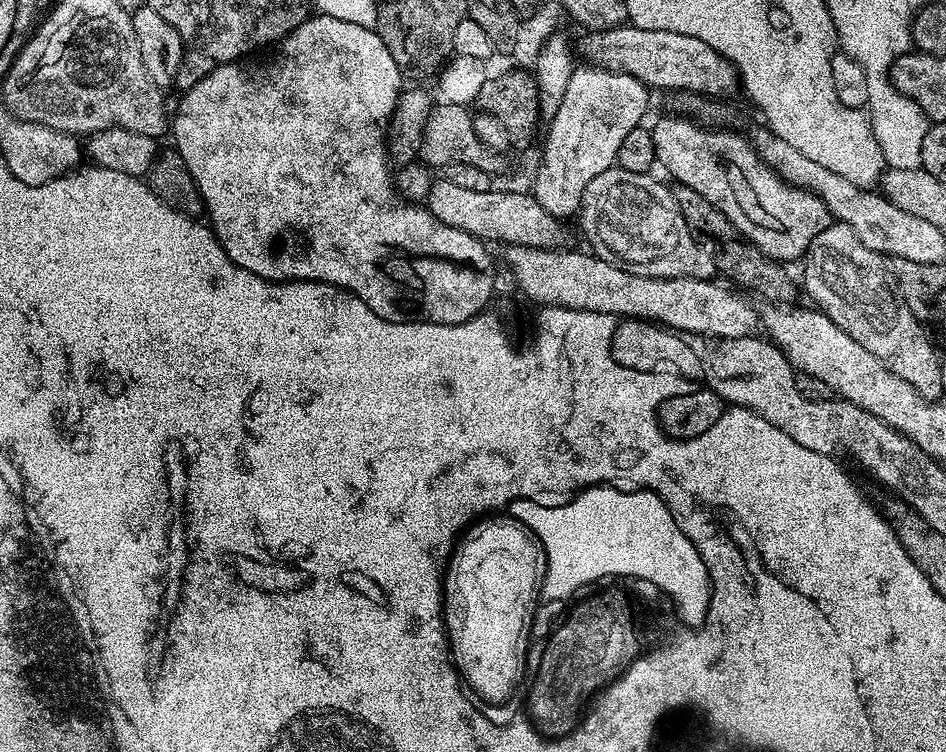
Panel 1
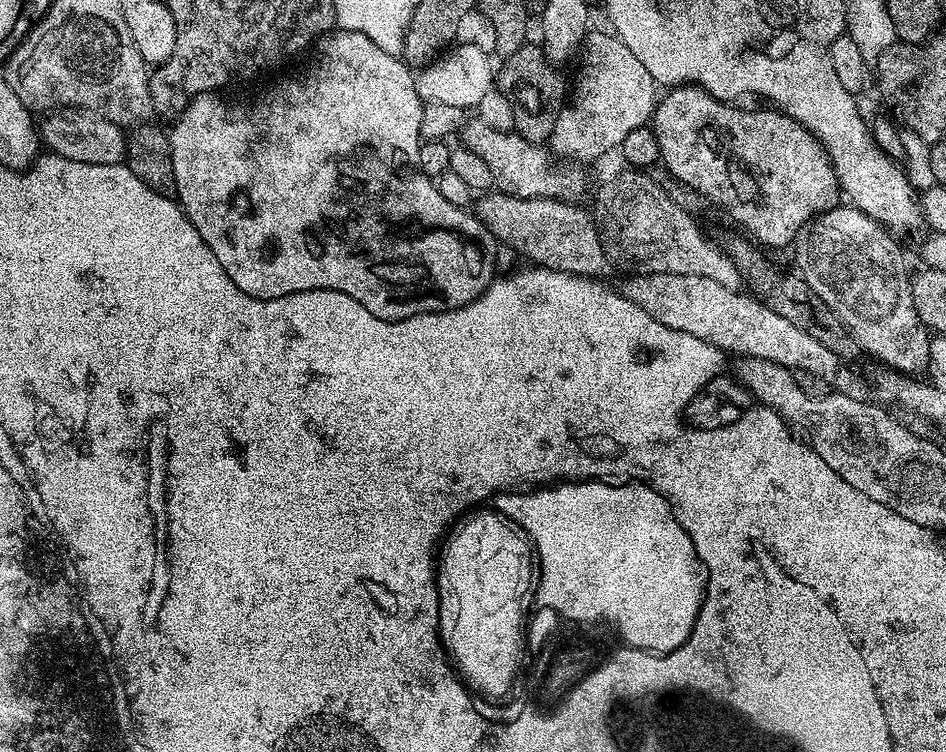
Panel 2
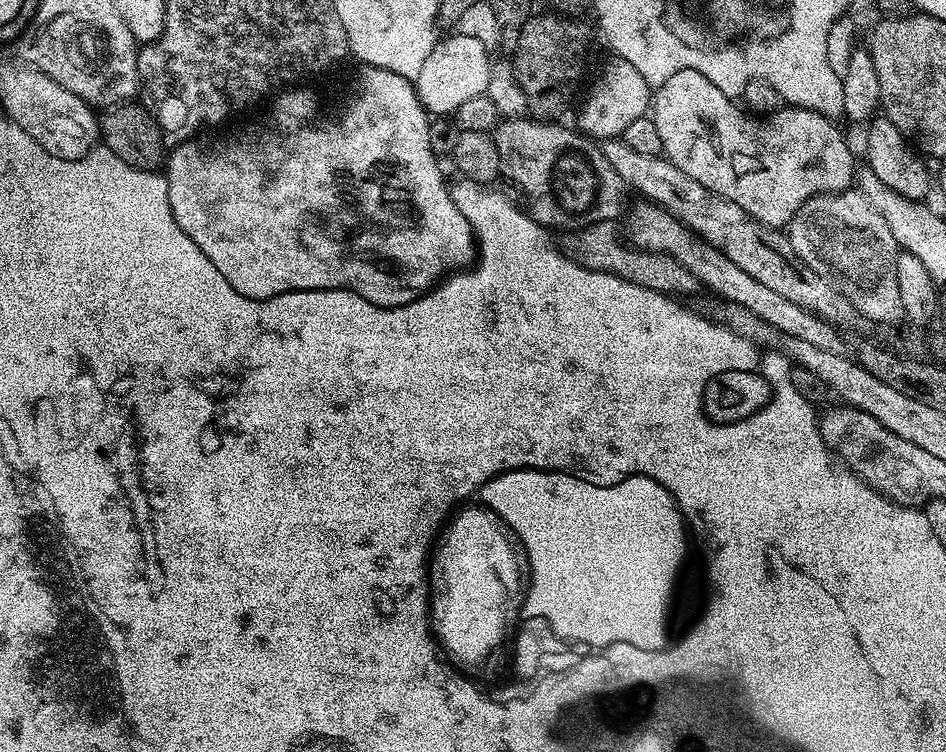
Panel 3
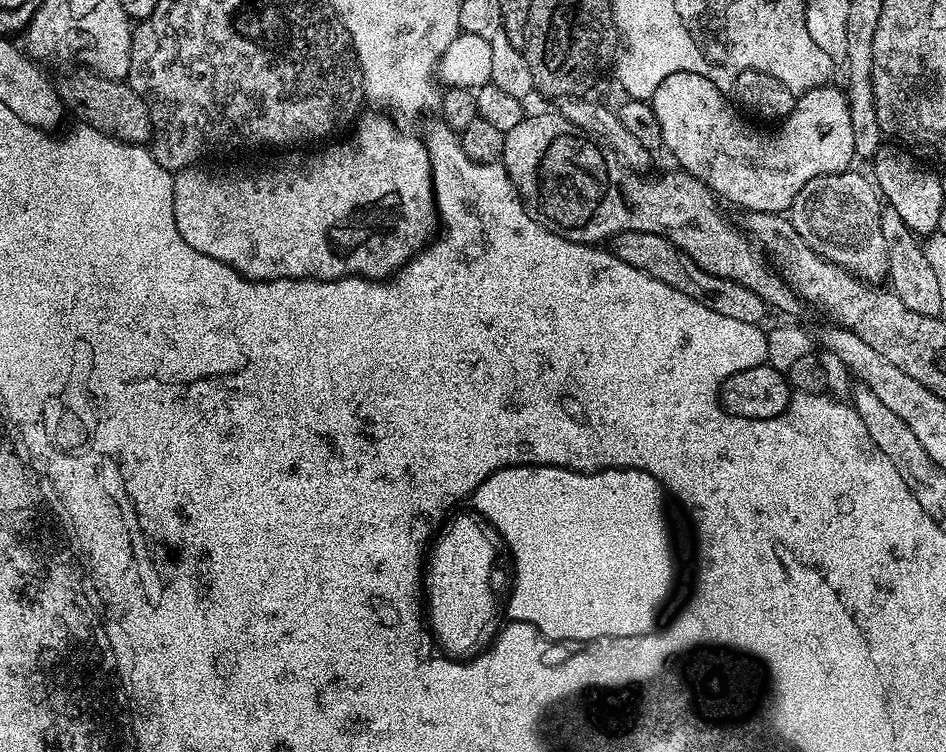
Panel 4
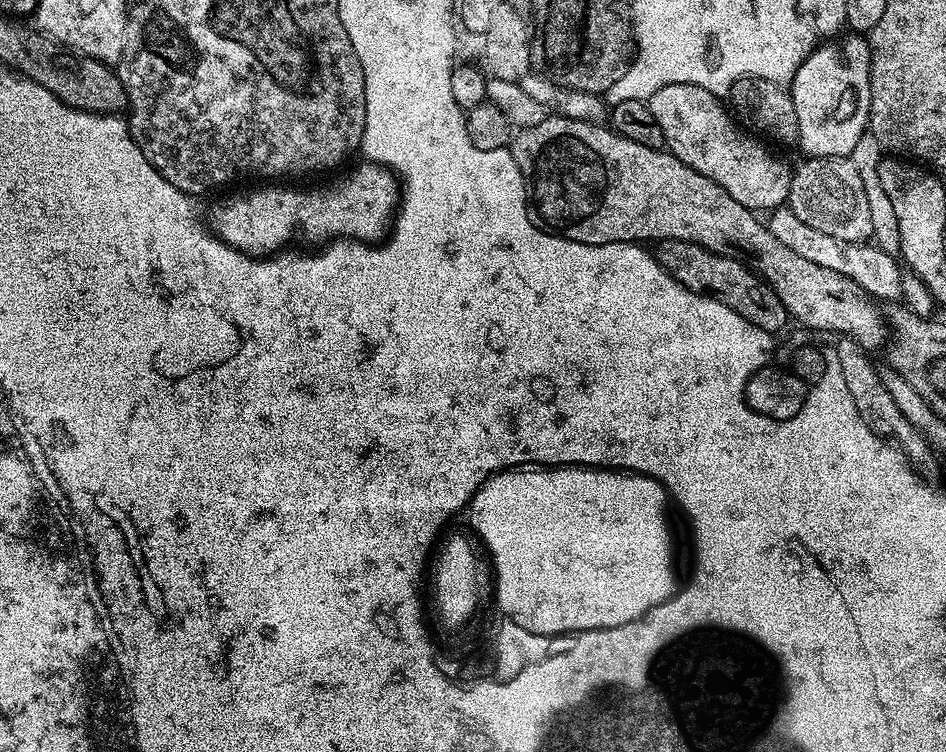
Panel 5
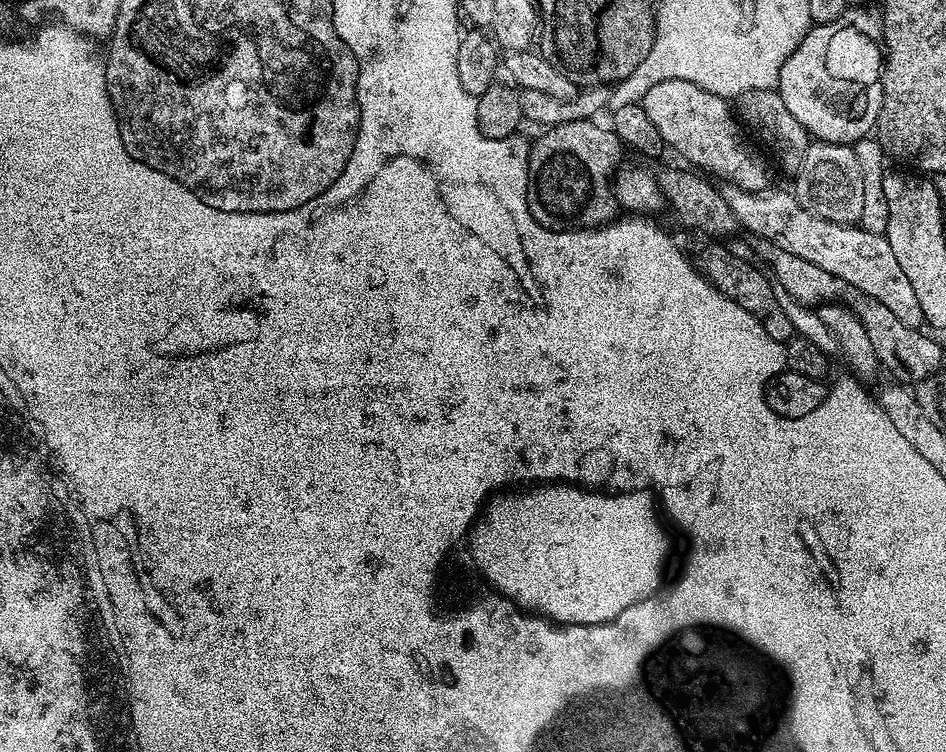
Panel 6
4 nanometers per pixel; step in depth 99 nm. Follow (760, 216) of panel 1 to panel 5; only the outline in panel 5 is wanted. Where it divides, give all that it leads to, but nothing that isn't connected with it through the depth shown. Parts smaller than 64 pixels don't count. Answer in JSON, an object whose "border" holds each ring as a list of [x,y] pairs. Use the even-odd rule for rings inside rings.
{"border":[[[844,34],[839,38],[829,39],[827,42],[820,42],[812,49],[811,58],[805,60],[804,67],[796,71],[796,80],[800,84],[800,96],[794,99],[794,114],[798,114],[798,134],[800,141],[798,148],[805,153],[805,157],[814,156],[847,156],[851,157],[854,146],[858,143],[858,138],[862,138],[864,132],[869,131],[868,115],[870,114],[870,70],[872,69],[872,46],[871,43],[863,35],[860,34]],[[695,82],[662,86],[647,103],[650,114],[662,126],[667,151],[698,170],[698,174],[706,174],[718,182],[734,202],[742,202],[742,206],[753,210],[775,210],[787,201],[789,169],[784,169],[755,135],[747,136],[728,117],[725,101],[709,88]]]}

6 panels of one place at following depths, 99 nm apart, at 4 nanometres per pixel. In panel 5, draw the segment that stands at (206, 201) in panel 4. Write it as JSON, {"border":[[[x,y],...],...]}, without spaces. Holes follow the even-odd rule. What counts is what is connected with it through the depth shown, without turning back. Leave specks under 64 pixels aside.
{"border":[[[373,163],[364,167],[368,168],[358,169],[333,188],[312,188],[303,192],[300,188],[256,186],[253,192],[232,196],[213,210],[211,231],[231,248],[261,258],[287,249],[295,236],[305,240],[308,246],[320,246],[341,238],[383,241],[398,211],[402,188],[389,169]]]}

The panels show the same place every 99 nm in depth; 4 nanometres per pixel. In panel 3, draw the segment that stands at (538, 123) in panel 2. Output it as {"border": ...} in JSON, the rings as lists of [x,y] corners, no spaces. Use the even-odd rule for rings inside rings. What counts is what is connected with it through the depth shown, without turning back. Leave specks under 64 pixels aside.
{"border":[[[544,12],[541,16],[529,15],[522,26],[516,51],[510,56],[518,86],[522,86],[522,94],[526,94],[529,113],[545,122],[560,118],[571,106],[576,87],[584,76],[584,63],[588,60],[587,26],[578,20],[580,18],[552,12]]]}

